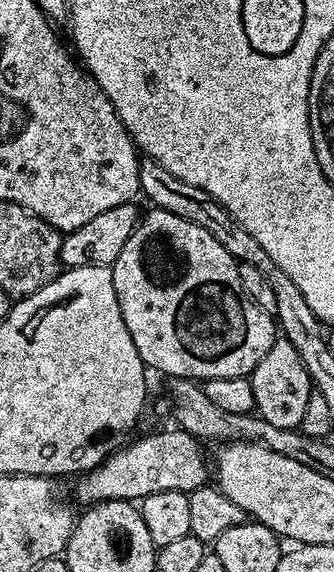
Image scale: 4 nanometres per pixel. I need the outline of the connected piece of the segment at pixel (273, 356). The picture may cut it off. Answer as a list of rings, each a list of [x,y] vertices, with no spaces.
[[[275,339],[272,347],[268,347],[268,355],[264,355],[260,363],[256,363],[248,376],[257,416],[276,427],[298,429],[304,419],[304,410],[308,408],[312,382],[308,367],[304,367],[304,359],[300,359],[296,347],[292,347],[292,343],[285,339]]]

